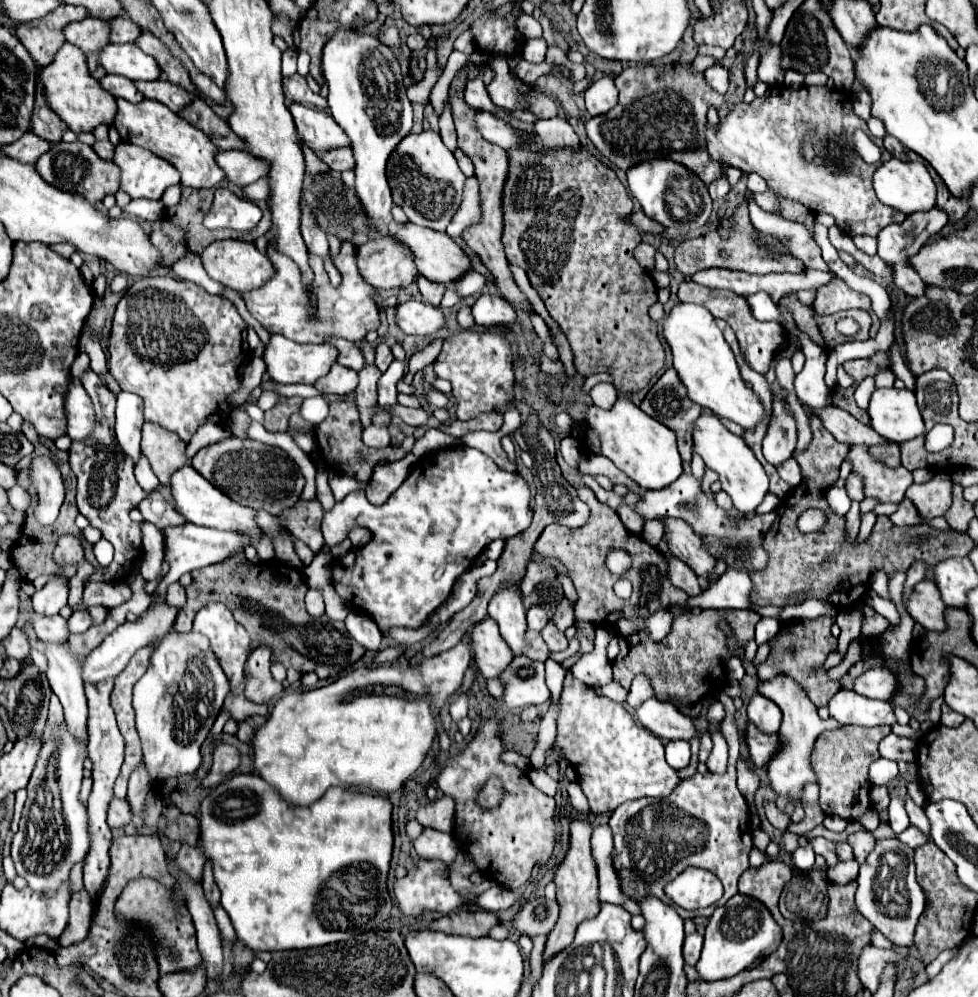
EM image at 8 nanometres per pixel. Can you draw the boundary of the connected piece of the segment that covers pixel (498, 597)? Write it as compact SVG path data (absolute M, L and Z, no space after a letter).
M512 583L502 585L488 605L488 615L498 621L500 635L510 645L514 655L520 655L526 647L526 609L522 605L518 587Z

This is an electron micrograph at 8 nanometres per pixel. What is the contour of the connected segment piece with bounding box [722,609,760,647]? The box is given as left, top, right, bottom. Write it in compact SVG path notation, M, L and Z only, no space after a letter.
M728 609L728 611L722 611L722 617L730 623L730 627L734 629L738 641L740 641L740 647L744 647L746 641L754 639L754 625L760 621L760 615L754 613L754 611L738 611L738 609Z

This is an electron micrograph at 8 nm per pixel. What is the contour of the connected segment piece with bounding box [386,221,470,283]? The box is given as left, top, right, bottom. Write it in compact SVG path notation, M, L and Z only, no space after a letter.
M408 221L408 223L402 223L402 225L394 225L394 229L390 229L386 233L386 237L394 237L394 241L408 247L414 255L414 263L416 263L418 273L424 275L426 279L434 281L434 283L452 283L464 271L470 269L470 259L452 239L448 239L446 233L436 233L436 231L430 231L426 227L418 227L418 225Z

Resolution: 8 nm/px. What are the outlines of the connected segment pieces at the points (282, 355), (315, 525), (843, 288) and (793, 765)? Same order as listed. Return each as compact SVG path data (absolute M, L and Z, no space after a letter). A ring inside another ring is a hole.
M272 335L264 351L264 361L268 375L276 383L314 383L330 371L336 355L336 349L328 343L300 345L288 339L286 347L286 337Z
M312 499L312 501L298 501L294 507L282 511L280 523L286 527L296 539L302 539L314 553L318 553L324 545L324 537L320 533L320 519L324 515L322 505Z
M834 277L826 287L818 289L818 295L814 301L814 309L818 313L828 315L828 313L836 313L842 309L852 309L852 307L868 307L868 313L872 318L870 337L874 338L879 330L880 320L872 313L868 295L862 295L860 291L850 289L840 277Z
M780 675L780 677L774 677L770 681L760 681L758 693L772 699L784 713L784 721L782 721L782 727L780 727L782 729L780 731L780 749L768 763L770 787L772 787L774 793L788 797L794 803L800 803L804 785L806 783L818 783L814 769L812 769L812 763L810 763L814 741L822 731L826 731L828 727L836 727L836 725L830 725L828 721L822 721L818 717L816 705L806 697L806 693L800 689L800 685L792 677Z

